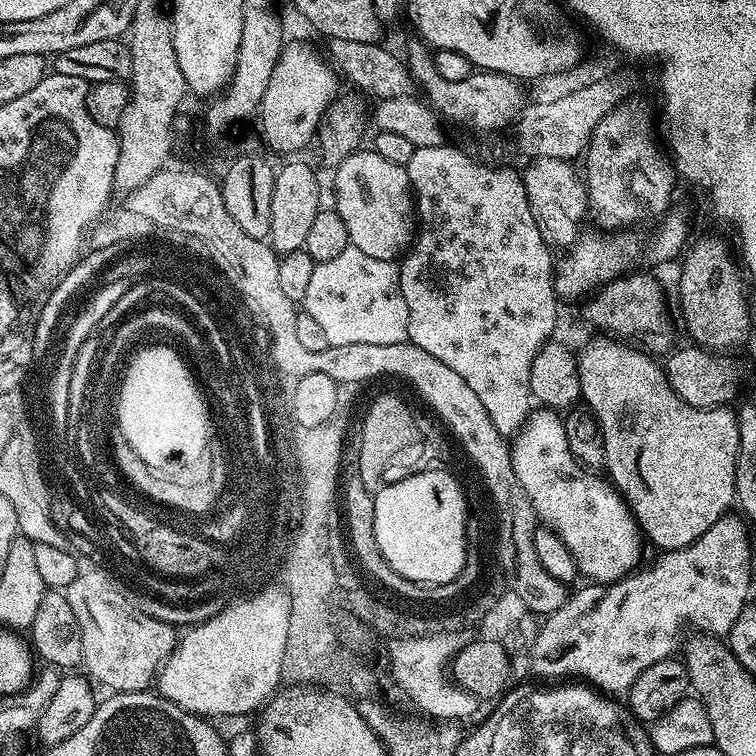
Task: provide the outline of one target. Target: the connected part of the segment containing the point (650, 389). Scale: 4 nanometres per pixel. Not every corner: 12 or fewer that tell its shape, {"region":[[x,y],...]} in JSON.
{"region":[[607,335],[579,349],[603,467],[656,550],[736,499],[736,412]]}

